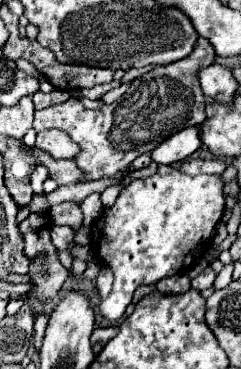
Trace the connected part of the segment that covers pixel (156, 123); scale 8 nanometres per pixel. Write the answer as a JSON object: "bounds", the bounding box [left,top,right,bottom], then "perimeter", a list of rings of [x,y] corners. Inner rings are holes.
{"bounds":[34,38,216,180],"perimeter":[[[198,38],[196,48],[184,60],[168,64],[164,68],[152,68],[148,74],[136,78],[128,92],[98,110],[88,110],[78,98],[68,98],[64,104],[38,110],[34,128],[58,128],[64,130],[78,146],[80,152],[72,158],[82,170],[84,180],[100,180],[126,170],[140,154],[152,152],[168,136],[180,132],[180,128],[200,126],[204,114],[204,94],[200,92],[198,72],[214,62],[216,54],[208,40]]]}

